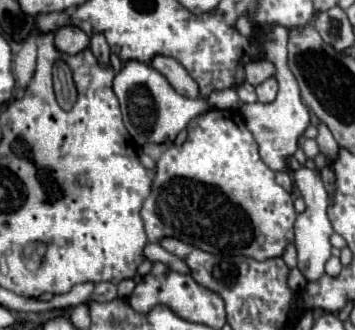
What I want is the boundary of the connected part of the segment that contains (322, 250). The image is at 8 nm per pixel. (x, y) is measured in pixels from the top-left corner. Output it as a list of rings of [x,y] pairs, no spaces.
[[[299,168],[291,172],[295,186],[299,188],[301,196],[305,198],[305,212],[297,214],[295,220],[295,248],[299,254],[299,264],[297,268],[301,270],[301,274],[307,278],[307,282],[315,282],[323,276],[325,272],[325,262],[331,258],[331,244],[329,244],[329,236],[333,234],[331,222],[327,218],[327,190],[325,184],[321,180],[321,174],[317,170],[307,170],[307,168]]]

